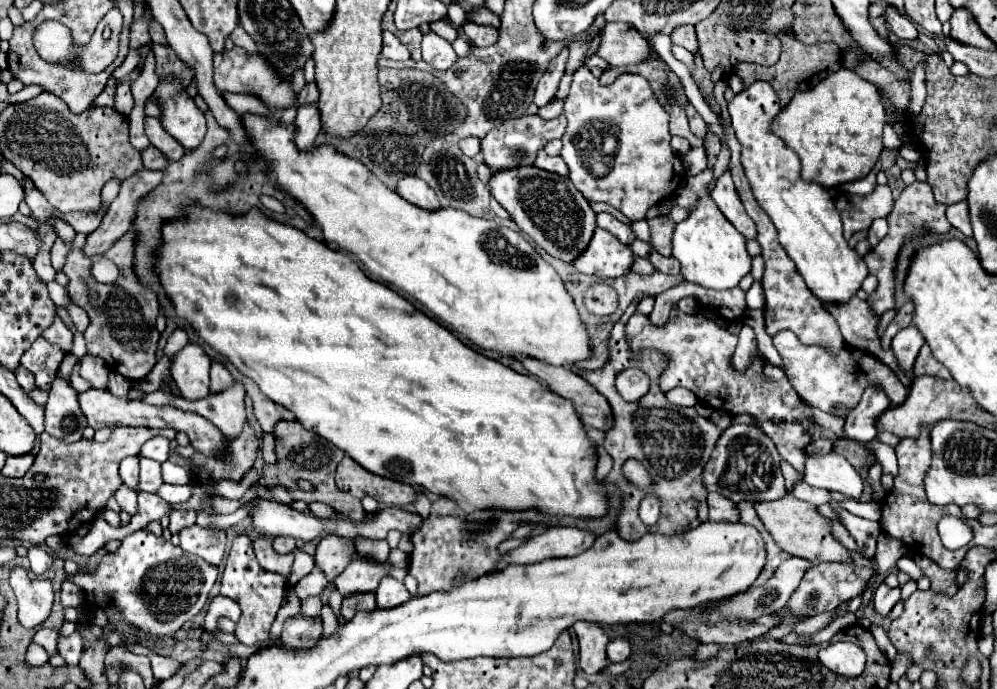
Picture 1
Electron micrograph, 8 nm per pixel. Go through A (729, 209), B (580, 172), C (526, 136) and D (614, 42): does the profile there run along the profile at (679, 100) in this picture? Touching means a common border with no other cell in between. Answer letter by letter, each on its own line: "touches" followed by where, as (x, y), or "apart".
A: apart
B: touches (660, 103)
C: apart
D: touches (641, 62)

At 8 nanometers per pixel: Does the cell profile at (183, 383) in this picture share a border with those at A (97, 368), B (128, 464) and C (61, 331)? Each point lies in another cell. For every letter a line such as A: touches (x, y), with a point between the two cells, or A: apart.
A: apart
B: apart
C: apart

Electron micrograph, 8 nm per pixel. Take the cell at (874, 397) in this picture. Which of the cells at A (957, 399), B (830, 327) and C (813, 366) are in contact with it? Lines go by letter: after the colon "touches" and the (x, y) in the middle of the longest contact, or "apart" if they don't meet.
A: touches (878, 419)
B: apart
C: touches (864, 391)

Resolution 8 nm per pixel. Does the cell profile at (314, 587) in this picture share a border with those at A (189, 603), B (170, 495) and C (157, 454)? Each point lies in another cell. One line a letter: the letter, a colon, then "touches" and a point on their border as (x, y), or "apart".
A: apart
B: apart
C: apart

